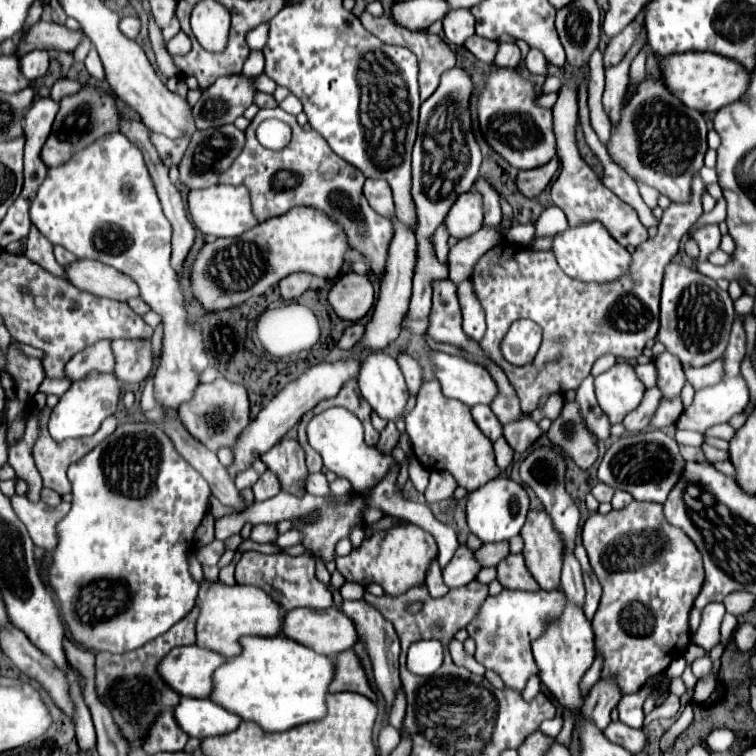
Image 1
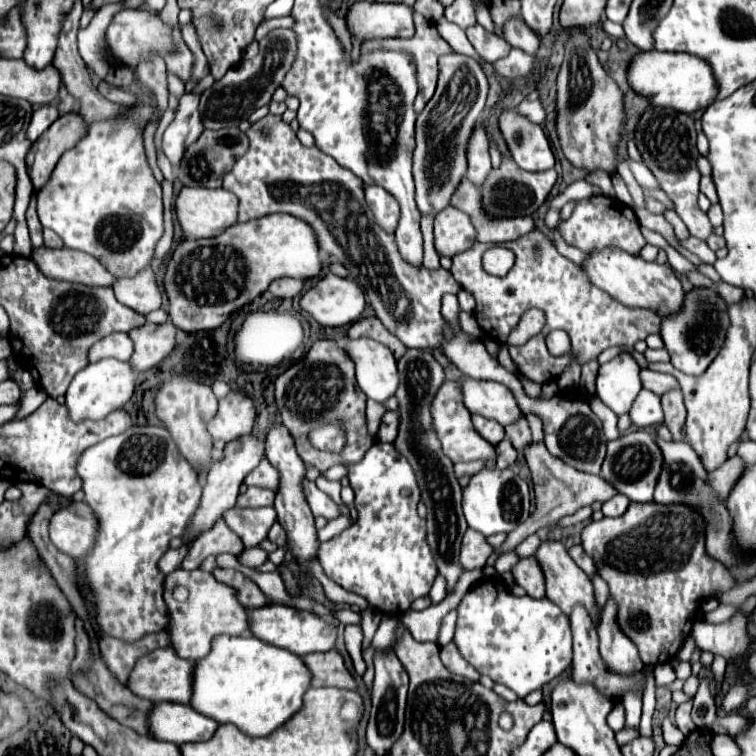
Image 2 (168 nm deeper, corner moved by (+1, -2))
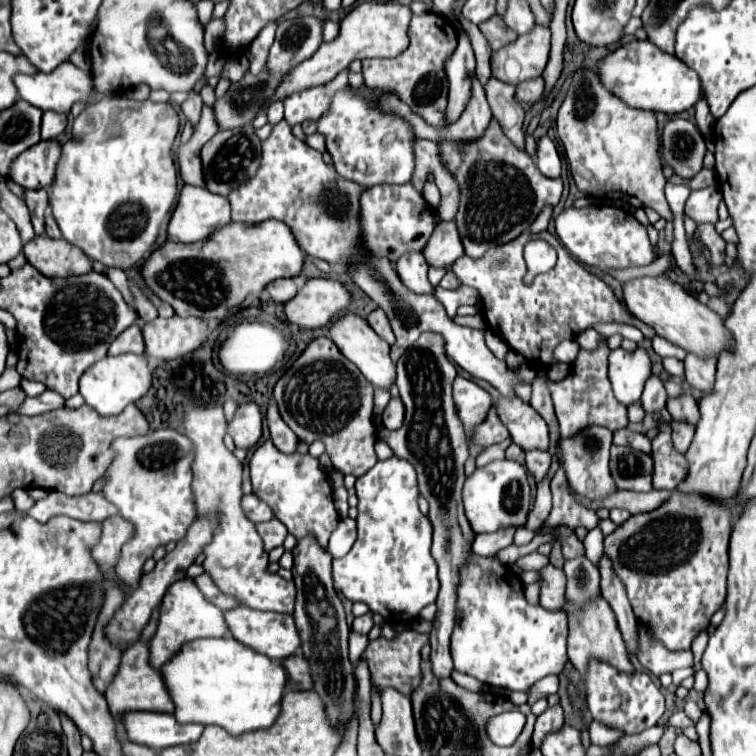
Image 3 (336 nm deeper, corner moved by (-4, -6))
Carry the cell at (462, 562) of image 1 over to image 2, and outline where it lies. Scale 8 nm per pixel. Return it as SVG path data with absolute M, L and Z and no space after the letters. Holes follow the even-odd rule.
M467 530L461 544L461 566L465 570L483 568L487 558L491 556L493 546L487 542L487 538L475 530Z

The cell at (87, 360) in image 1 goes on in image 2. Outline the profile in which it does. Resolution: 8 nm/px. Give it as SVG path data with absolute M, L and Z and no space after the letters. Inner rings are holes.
M109 334L107 338L95 342L95 346L89 350L89 362L97 362L101 358L117 358L127 362L131 354L133 346L129 334Z

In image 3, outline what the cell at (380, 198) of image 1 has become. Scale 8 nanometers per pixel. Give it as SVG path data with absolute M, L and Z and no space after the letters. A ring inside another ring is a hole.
M412 184L408 186L372 186L362 192L360 198L362 206L362 222L364 222L364 242L368 242L368 250L372 254L384 254L386 258L400 258L400 254L408 250L422 250L434 230L432 218L434 212L414 190Z

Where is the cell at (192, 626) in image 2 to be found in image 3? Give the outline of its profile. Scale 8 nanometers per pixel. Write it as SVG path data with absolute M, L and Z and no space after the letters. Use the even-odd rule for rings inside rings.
M182 578L174 582L168 592L164 594L162 608L160 608L160 624L156 634L152 636L150 650L152 650L152 666L162 668L166 662L170 662L184 644L198 640L198 638L208 638L208 636L226 636L228 634L228 624L224 620L224 612L214 606L212 602L206 600L206 596L200 592L196 582L192 578Z

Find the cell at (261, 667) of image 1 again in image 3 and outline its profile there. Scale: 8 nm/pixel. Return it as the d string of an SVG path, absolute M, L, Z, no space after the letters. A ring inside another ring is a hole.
M232 636L226 638L200 638L196 642L188 642L188 648L180 650L178 658L168 662L162 668L164 678L168 678L168 690L172 690L172 698L176 698L176 718L180 722L200 722L204 726L218 724L228 730L232 736L240 736L246 732L268 730L280 716L280 700L288 686L288 674L280 660L272 660Z

